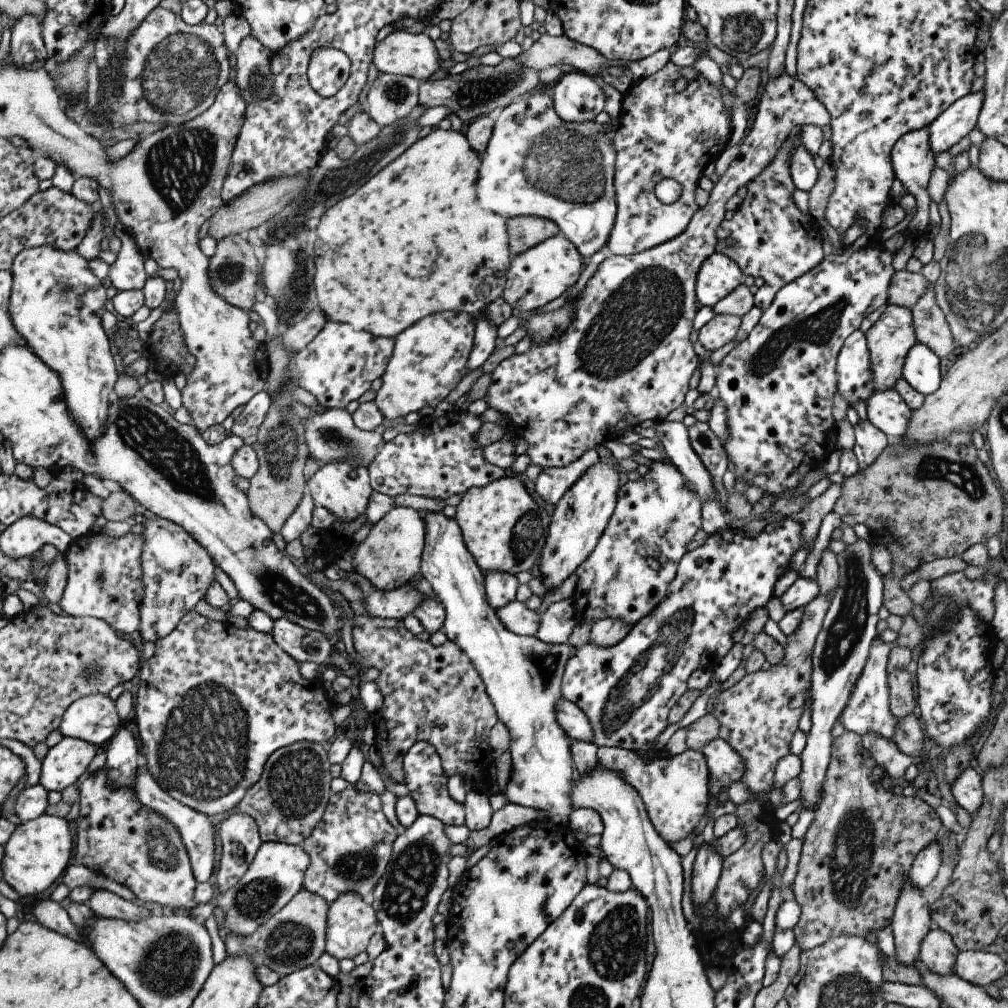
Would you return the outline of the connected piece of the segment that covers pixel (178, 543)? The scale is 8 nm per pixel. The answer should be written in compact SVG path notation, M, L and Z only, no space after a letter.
M137 516L136 519L144 528L141 533L143 545L141 554L139 554L139 560L141 560L141 603L138 611L137 630L143 643L155 643L159 638L168 636L177 626L178 621L183 618L183 614L192 610L199 600L204 599L209 584L215 581L215 564L207 552L181 526L157 516L147 519Z

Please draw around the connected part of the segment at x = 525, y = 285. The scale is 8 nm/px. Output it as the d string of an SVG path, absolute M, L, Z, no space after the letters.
M559 233L512 258L501 297L513 311L534 311L571 289L582 269L579 252Z

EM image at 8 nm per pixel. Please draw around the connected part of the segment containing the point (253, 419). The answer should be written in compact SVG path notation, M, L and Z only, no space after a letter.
M266 390L255 394L243 406L239 416L233 420L233 426L230 429L231 435L239 436L244 445L253 446L257 430L259 430L269 406L271 406L271 399Z

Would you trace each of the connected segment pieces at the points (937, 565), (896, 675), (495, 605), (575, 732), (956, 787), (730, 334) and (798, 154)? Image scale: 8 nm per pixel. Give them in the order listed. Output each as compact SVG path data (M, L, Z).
M960 557L939 558L923 564L915 571L907 574L901 580L900 588L903 588L903 591L906 592L919 580L925 580L930 583L933 580L937 580L937 578L941 578L941 576L945 576L945 574L962 572L966 566L967 564Z
M895 670L886 676L886 686L889 694L889 710L896 720L911 714L916 704L913 697L911 676L907 670Z
M482 572L483 588L487 603L493 609L501 609L505 604L515 601L519 582L511 574L505 572Z
M564 699L557 702L555 719L570 740L593 742L593 732L587 716L571 702Z
M974 764L962 770L949 789L955 803L971 817L975 816L975 812L981 806L983 790L981 789L981 775L976 772Z
M729 314L714 315L698 332L697 340L702 352L713 352L734 340L740 318Z
M801 142L793 148L789 158L789 172L794 189L808 192L815 184L818 170L813 164L814 156L805 150Z

